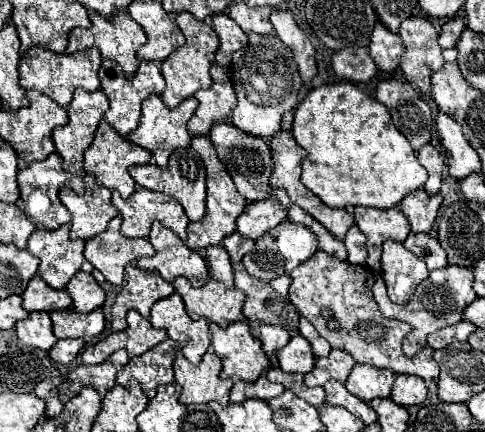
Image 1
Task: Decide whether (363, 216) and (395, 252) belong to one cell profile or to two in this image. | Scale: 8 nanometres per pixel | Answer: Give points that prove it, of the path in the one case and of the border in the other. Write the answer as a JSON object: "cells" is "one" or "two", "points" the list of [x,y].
{"cells":"two","points":[[380,276],[382,273],[381,255],[383,250],[383,243],[388,240],[395,240],[396,242],[403,243]]}

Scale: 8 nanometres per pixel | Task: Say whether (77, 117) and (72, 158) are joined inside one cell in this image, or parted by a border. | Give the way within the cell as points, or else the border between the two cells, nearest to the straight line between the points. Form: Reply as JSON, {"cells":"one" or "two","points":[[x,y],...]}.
{"cells":"one","points":[[77,139]]}

